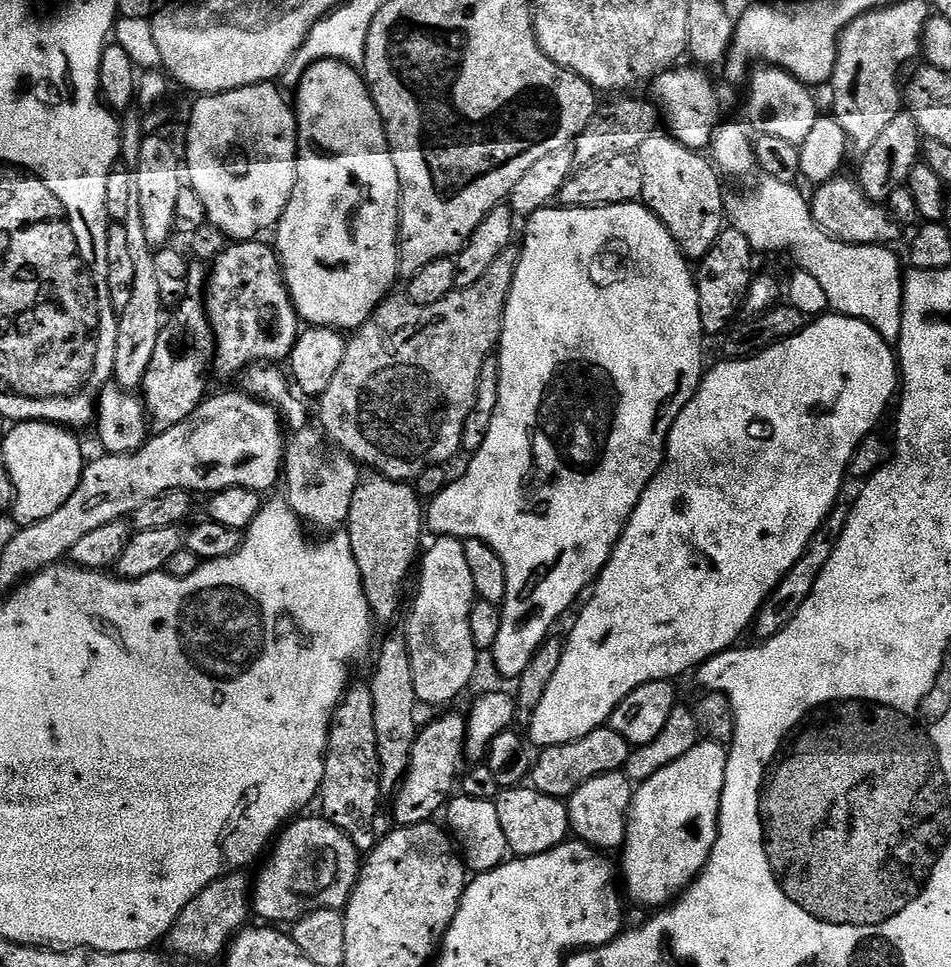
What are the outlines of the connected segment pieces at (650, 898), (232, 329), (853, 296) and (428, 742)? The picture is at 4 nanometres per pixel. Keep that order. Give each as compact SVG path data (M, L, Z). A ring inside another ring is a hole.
M698 742L689 752L682 754L682 758L670 762L635 789L622 849L624 880L628 883L629 894L651 910L671 905L708 864L722 831L720 803L724 800L724 783L728 780L728 756L724 748L720 742Z
M255 239L233 243L225 247L223 254L211 265L206 285L206 303L208 322L216 335L215 375L217 372L220 376L236 378L252 365L287 361L302 331L302 321L284 284L284 273L280 271L280 258L276 255L276 249L271 243L260 243L264 242Z
M767 178L761 179L761 184L757 188L749 190L745 196L729 195L726 200L726 216L730 221L731 227L737 228L739 232L745 236L746 242L750 242L753 253L760 254L760 252L789 252L790 255L796 259L795 267L799 271L810 274L812 278L818 280L819 285L822 286L823 293L828 299L828 307L833 313L849 316L855 320L865 320L873 330L876 331L887 342L887 344L896 346L900 343L900 331L902 330L902 314L900 313L902 307L902 271L900 272L900 260L892 253L893 249L888 246L881 246L879 244L844 244L840 240L836 240L832 236L827 236L826 233L812 220L812 205L807 195L803 196L799 192L799 187L796 184L787 184L786 182L778 182L777 180L770 180Z
M448 712L417 731L414 750L410 754L410 766L395 797L396 809L393 810L392 816L397 825L414 826L429 823L435 817L432 815L447 805L458 784L460 760L465 759L467 725L468 721L461 713L459 716L456 712Z

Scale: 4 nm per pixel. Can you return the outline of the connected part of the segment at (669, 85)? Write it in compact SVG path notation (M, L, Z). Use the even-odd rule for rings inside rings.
M676 66L667 72L661 72L651 81L653 96L651 99L662 113L663 123L664 120L668 123L667 131L679 144L685 144L687 148L704 150L711 145L712 135L722 123L720 115L723 114L724 108L720 105L720 92L712 85L711 78L704 73L707 71L696 66L680 67Z

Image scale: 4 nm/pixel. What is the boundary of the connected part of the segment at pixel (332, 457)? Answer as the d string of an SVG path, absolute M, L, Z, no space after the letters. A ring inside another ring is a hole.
M315 430L297 431L291 437L286 448L286 459L282 465L282 484L288 487L286 499L288 507L305 525L313 524L316 528L328 528L324 530L336 530L339 526L347 525L350 514L350 502L354 498L354 490L360 485L362 479L361 469L355 460L339 448L333 446L326 439L323 431Z

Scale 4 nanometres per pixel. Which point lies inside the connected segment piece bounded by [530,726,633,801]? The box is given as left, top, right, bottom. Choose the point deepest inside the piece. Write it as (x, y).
(557, 771)

